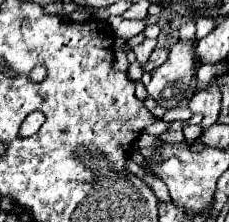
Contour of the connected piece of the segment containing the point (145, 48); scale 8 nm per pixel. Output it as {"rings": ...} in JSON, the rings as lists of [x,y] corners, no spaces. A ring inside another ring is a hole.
{"rings":[[[145,39],[141,45],[133,47],[133,53],[135,53],[135,57],[137,57],[137,63],[145,65],[145,63],[149,61],[149,55],[151,55],[151,51],[155,49],[155,45],[157,45],[155,39]]]}

